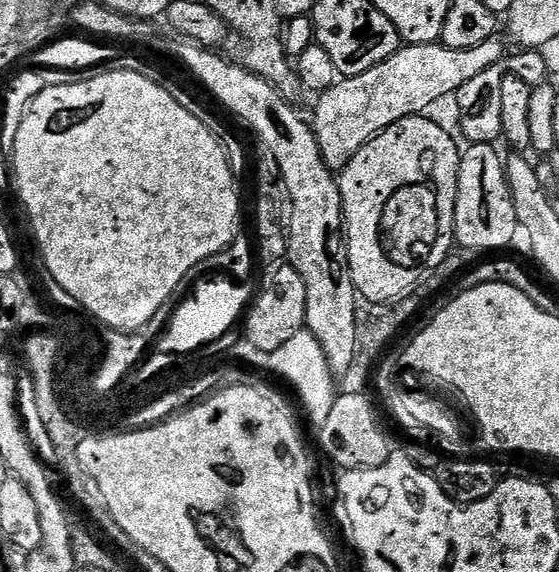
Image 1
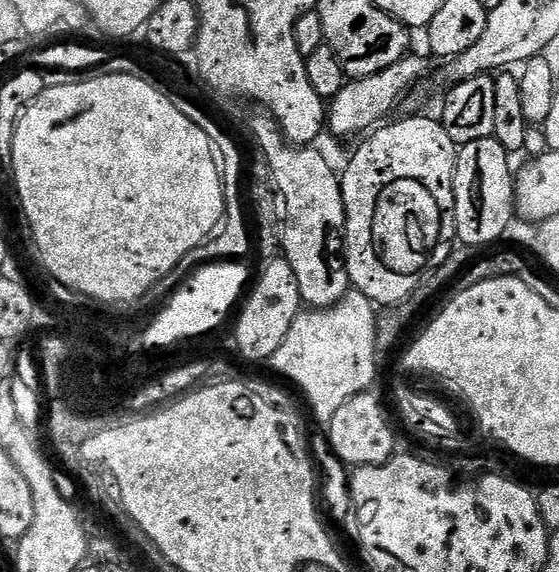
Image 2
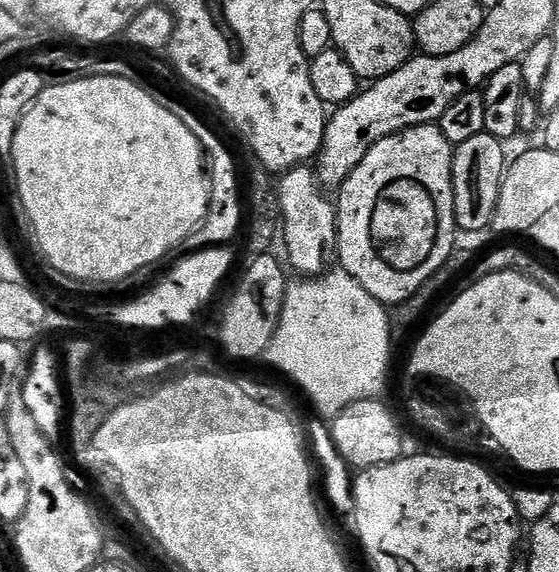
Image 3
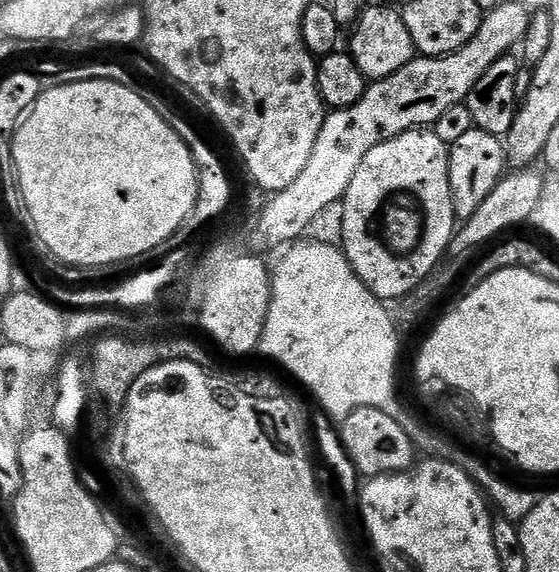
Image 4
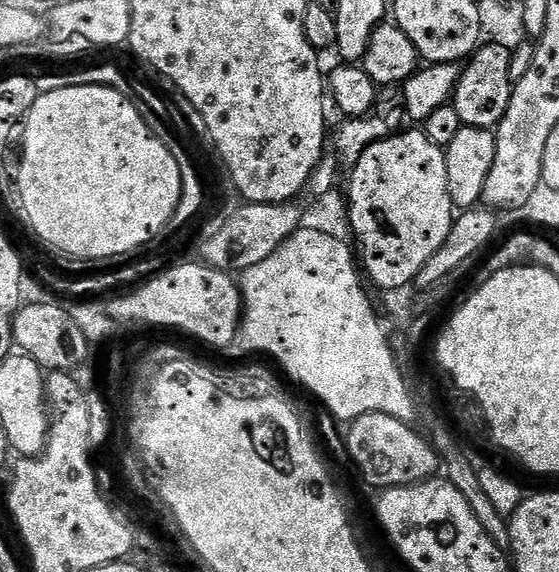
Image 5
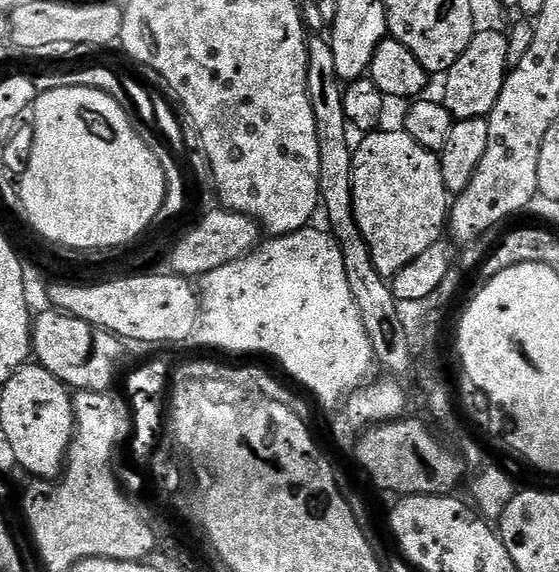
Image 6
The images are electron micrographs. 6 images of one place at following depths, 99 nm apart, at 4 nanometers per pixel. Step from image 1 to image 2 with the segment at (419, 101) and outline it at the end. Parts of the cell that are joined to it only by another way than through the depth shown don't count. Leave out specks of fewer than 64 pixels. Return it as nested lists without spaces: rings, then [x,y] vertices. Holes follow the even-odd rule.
[[[409,54],[394,62],[394,66],[386,66],[386,70],[378,74],[370,74],[361,80],[349,79],[343,90],[327,105],[327,131],[332,131],[336,136],[356,136],[359,132],[367,133],[375,129],[391,117],[388,115],[395,110],[396,103],[415,86],[416,80],[422,79],[427,72],[427,62],[420,56]]]

